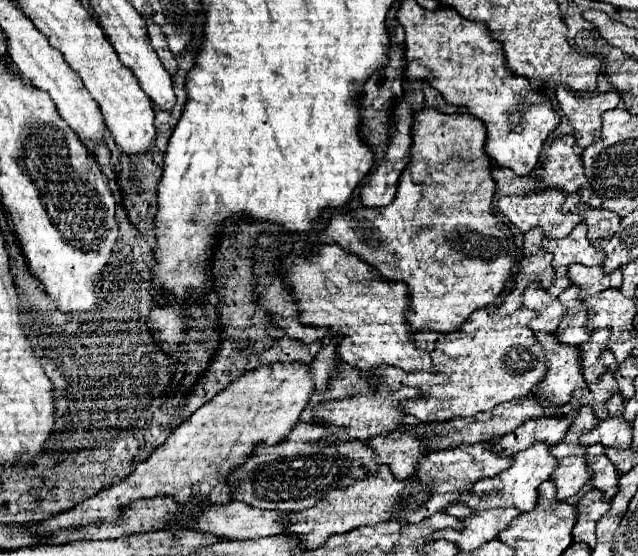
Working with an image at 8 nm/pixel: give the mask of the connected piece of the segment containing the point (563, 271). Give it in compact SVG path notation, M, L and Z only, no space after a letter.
M558 268L558 270L554 272L554 282L552 282L552 286L548 288L548 294L556 298L556 296L562 294L568 286L570 286L570 282L568 282L568 268Z

